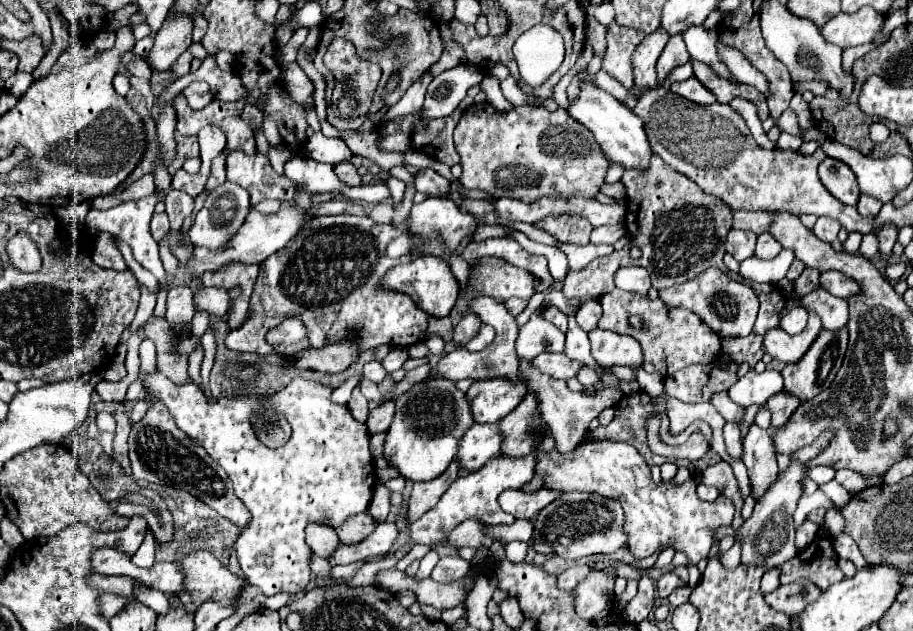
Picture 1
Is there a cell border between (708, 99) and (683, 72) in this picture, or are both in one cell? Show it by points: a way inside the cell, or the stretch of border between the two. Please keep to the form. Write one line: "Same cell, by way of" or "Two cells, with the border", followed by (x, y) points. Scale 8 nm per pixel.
Two cells, with the border (669, 90), (670, 85), (672, 83), (685, 81), (686, 79), (690, 79), (690, 77), (694, 76)

